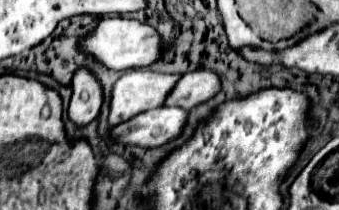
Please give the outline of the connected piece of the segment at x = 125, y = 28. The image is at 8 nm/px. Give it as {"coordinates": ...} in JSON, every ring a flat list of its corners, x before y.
{"coordinates":[[105,17,99,19,97,27,87,31,87,35,77,43,79,53,83,53,87,59,99,61,103,67,113,69,113,71,127,71,127,69,137,69,137,67,147,67,153,61,161,59,165,53,165,47,155,33,153,27,133,21,133,19,123,19,123,17]]}

